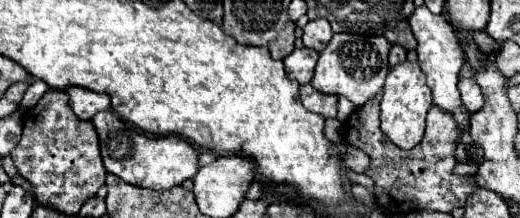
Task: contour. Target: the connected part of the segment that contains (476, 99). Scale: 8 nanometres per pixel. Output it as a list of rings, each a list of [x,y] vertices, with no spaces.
[[[461,80],[459,92],[461,92],[461,100],[463,100],[463,106],[467,108],[467,112],[473,114],[485,106],[485,96],[475,80]]]

